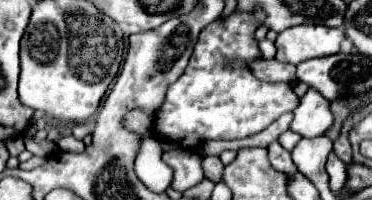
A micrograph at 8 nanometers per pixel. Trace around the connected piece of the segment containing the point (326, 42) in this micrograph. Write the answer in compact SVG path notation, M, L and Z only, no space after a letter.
M300 24L300 28L288 28L288 32L278 34L276 60L300 64L310 58L338 54L344 38L344 28L320 28L320 24Z

